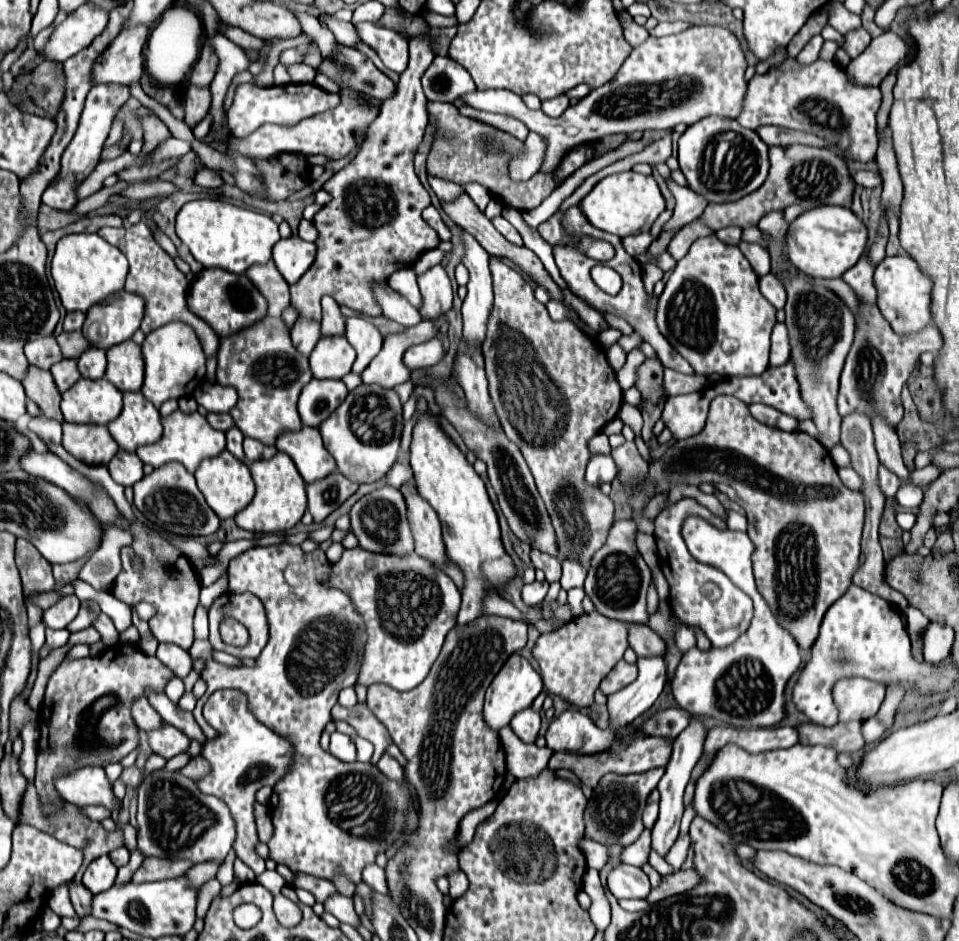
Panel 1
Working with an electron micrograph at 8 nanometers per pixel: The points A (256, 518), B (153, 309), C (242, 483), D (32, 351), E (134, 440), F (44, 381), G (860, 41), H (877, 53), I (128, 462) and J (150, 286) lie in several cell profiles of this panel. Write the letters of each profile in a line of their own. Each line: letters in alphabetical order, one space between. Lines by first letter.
A
B J
C
D
E
F
G
H
I

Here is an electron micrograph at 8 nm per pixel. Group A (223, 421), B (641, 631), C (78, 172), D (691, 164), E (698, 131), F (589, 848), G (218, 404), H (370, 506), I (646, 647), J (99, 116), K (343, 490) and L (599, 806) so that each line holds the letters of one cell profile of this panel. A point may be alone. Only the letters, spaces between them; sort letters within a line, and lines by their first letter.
A
B I
C J
D E
F
G
H
K
L

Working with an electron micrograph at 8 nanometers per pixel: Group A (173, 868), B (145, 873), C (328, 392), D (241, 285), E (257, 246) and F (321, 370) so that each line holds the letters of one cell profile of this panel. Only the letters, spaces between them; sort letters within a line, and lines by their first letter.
A B
C
D
E
F

